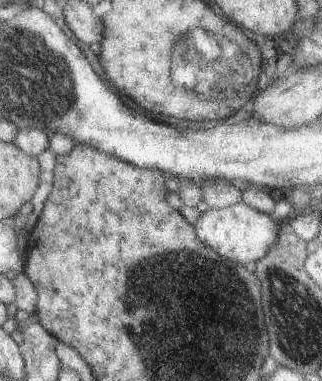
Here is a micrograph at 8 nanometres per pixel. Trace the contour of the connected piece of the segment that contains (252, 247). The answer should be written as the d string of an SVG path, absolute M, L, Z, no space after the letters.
M242 202L222 208L209 208L202 212L196 224L193 224L198 238L213 251L240 264L250 262L250 266L254 266L270 252L276 242L279 226L280 221L272 218L270 214L260 212Z

